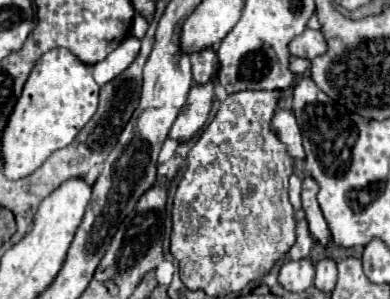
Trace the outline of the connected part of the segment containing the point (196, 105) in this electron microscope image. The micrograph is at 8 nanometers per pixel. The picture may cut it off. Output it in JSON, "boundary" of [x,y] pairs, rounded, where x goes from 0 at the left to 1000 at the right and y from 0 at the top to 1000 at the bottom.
{"boundary":[[[497,281],[487,314],[482,314],[482,334],[477,334],[472,361],[462,368],[431,455],[462,482],[492,468],[528,415],[533,375],[544,361],[544,328],[549,328],[549,288],[544,281],[528,281],[528,288]]]}

